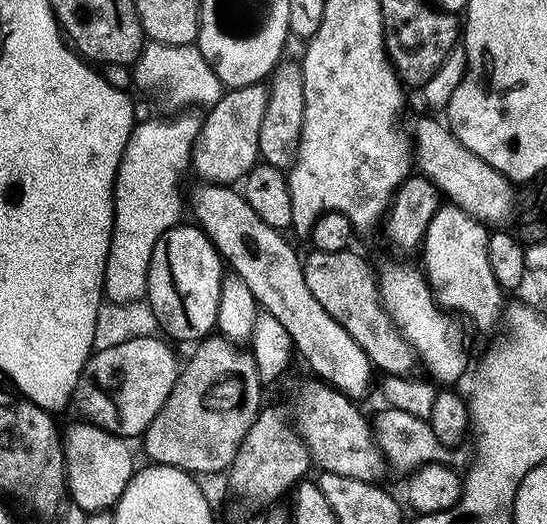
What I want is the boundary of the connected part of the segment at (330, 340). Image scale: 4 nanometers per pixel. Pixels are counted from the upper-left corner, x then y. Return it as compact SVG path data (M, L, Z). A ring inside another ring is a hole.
M196 184L192 190L192 206L196 209L195 225L199 226L208 239L216 246L221 259L226 263L227 269L233 274L242 276L246 280L246 288L254 292L254 300L261 311L275 316L289 333L295 353L304 357L304 362L313 370L317 379L323 380L329 386L341 390L347 398L360 400L360 397L372 386L374 367L372 361L354 344L354 338L314 300L310 288L306 288L306 276L301 255L296 255L296 250L284 239L281 231L270 228L270 224L258 220L258 215L250 204L246 204L243 193L231 185Z

